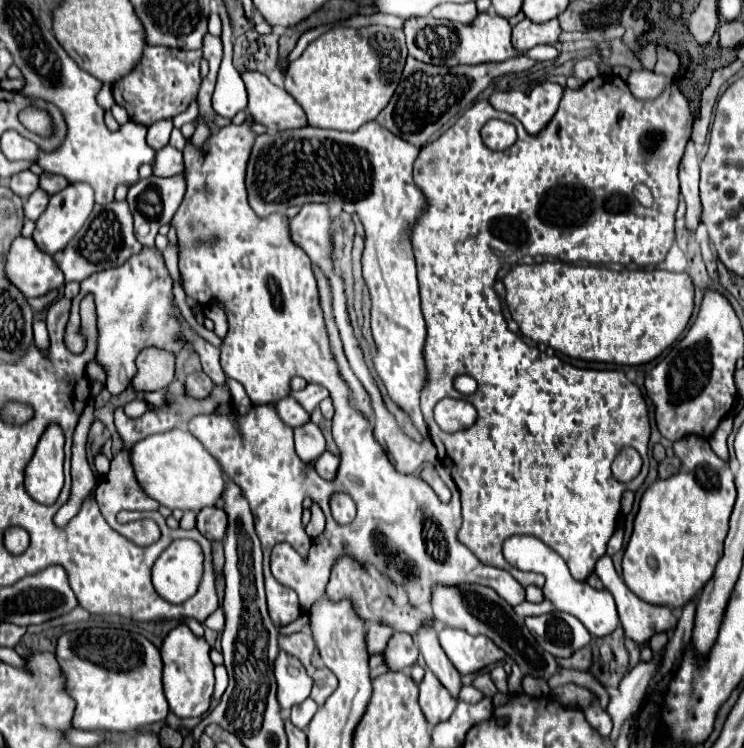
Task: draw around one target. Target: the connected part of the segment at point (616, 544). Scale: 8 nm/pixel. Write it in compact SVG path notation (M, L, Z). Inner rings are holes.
M624 527L617 528L617 530L615 530L612 537L608 541L607 554L612 555L615 551L622 549L623 537L624 537ZM611 549L614 549L614 552L612 552Z

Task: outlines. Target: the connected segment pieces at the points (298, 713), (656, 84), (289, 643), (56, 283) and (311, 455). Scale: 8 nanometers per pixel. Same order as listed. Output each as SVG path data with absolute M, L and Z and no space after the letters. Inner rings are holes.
M306 699L304 703L292 707L292 713L290 713L290 721L298 727L298 729L306 729L308 723L312 721L314 713L316 713L318 705L312 701L312 699Z
M642 68L631 71L625 82L636 99L652 101L668 87L670 79L666 75L658 75L654 71Z
M298 631L298 633L292 633L292 635L280 635L278 639L280 643L280 649L284 649L286 653L298 657L304 667L310 669L310 661L312 661L312 651L314 651L314 641L312 641L312 635L306 633L306 631Z
M16 237L4 263L4 275L26 299L46 295L64 285L64 275L54 259L40 251L30 237Z
M312 421L304 423L304 427L294 427L294 443L302 461L316 461L324 453L324 435Z

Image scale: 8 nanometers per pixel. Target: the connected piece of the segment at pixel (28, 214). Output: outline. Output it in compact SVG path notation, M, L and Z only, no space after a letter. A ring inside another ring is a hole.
M36 189L26 201L24 201L24 217L36 221L40 217L40 213L46 209L48 205L48 193L42 189Z

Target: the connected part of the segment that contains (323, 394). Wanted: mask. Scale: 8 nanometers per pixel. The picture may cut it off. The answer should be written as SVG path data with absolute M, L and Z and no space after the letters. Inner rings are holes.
M308 385L302 391L292 391L290 397L296 399L308 413L312 413L314 407L318 407L318 403L328 397L328 389L320 387L320 385Z

